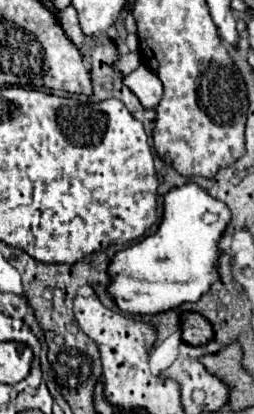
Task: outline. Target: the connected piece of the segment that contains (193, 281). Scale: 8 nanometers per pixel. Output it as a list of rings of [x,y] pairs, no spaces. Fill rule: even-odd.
[[[195,182],[171,188],[163,194],[163,222],[157,232],[113,256],[107,292],[129,314],[157,314],[183,302],[197,302],[217,280],[217,244],[229,220],[229,208]]]

